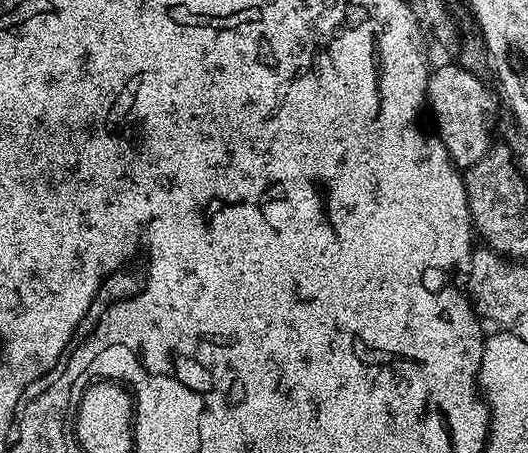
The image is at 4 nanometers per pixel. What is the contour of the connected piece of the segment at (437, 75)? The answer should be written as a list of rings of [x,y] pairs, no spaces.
[[[462,64],[439,65],[430,70],[427,78],[426,108],[435,116],[434,132],[447,149],[451,161],[460,170],[466,171],[491,149],[497,133],[497,118],[501,112],[501,101],[475,75]]]

